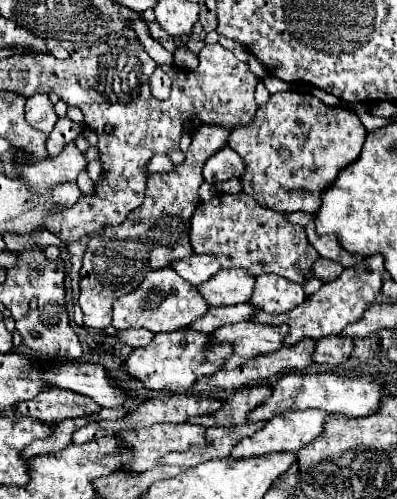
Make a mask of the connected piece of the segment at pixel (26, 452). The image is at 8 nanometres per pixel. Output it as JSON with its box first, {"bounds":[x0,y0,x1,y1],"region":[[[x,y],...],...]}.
{"bounds":[22,419,76,460],"region":[[[65,419],[53,424],[53,433],[45,439],[36,440],[26,446],[22,451],[22,457],[28,460],[39,454],[63,450],[71,444],[71,435],[75,430],[76,427],[74,421],[71,419]]]}

